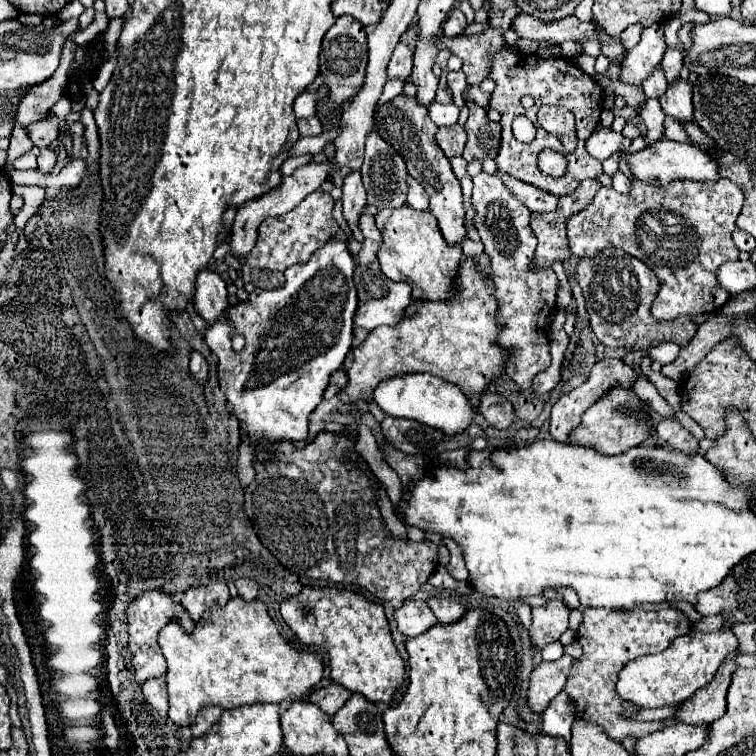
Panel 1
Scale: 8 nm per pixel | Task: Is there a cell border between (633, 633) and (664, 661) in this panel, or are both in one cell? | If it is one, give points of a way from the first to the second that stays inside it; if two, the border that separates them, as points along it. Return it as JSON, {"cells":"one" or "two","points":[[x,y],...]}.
{"cells":"two","points":[[617,692],[616,685],[619,672],[631,660],[636,660],[644,655],[663,652],[676,637],[684,636],[692,631]]}

